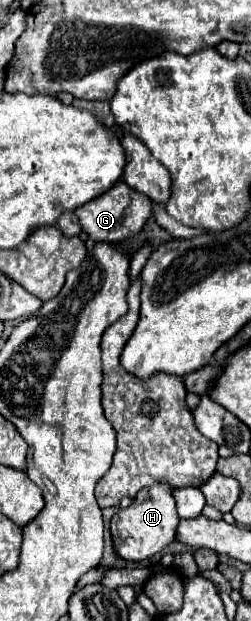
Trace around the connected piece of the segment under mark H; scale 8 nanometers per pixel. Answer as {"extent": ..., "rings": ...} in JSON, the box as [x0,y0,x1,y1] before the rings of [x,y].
{"extent":[111,483,179,557],"rings":[[[155,483],[151,487],[145,487],[137,493],[135,501],[127,507],[121,509],[117,515],[113,515],[111,519],[111,537],[113,537],[113,549],[117,553],[117,557],[153,557],[159,551],[163,551],[169,543],[173,543],[175,537],[175,529],[179,525],[179,515],[177,515],[177,507],[175,507],[175,499],[171,495],[171,487],[167,483]]]}

